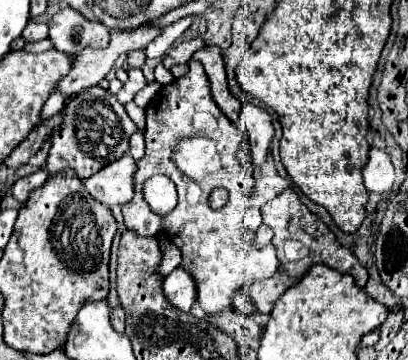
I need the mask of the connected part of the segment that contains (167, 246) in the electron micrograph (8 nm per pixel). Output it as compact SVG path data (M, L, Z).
M163 240L159 242L161 244L161 250L163 250L163 264L161 264L161 272L165 274L171 274L175 268L179 268L179 262L181 262L181 254L177 250L177 246L171 242L171 240Z

